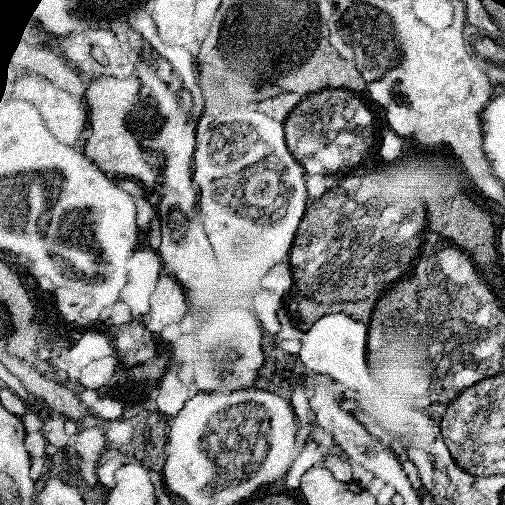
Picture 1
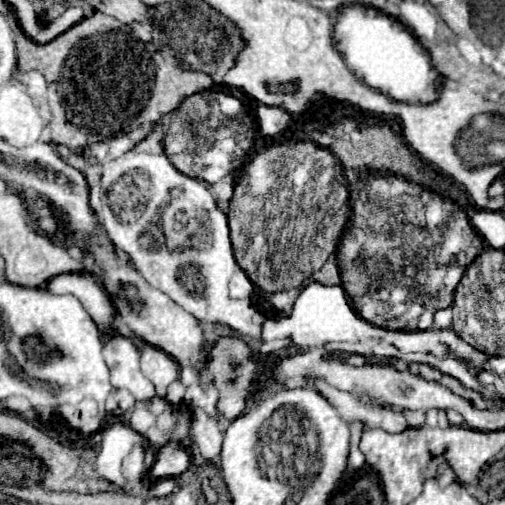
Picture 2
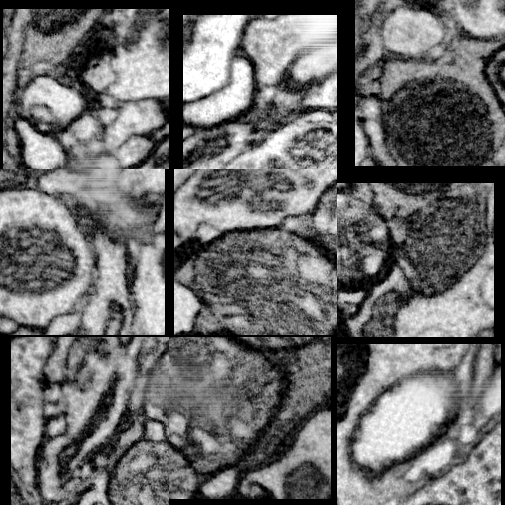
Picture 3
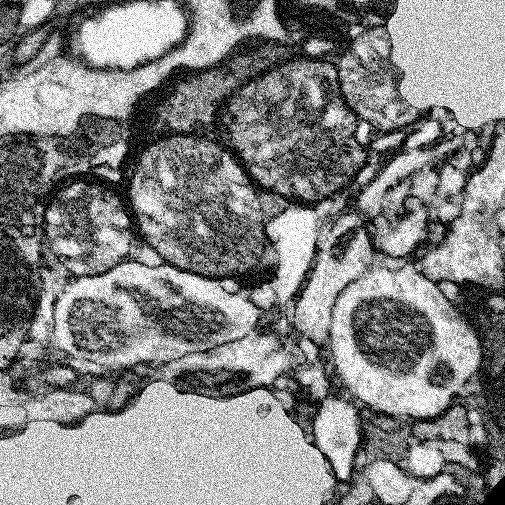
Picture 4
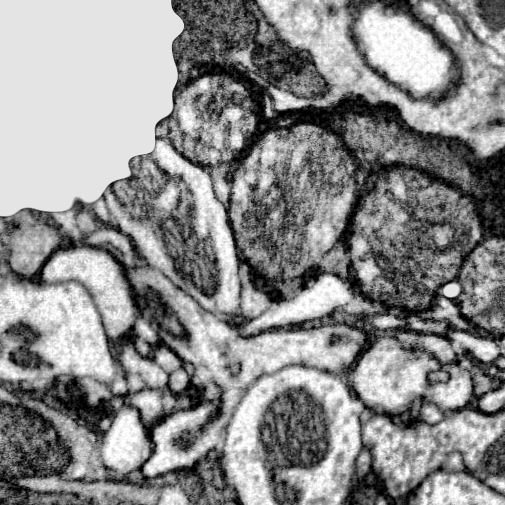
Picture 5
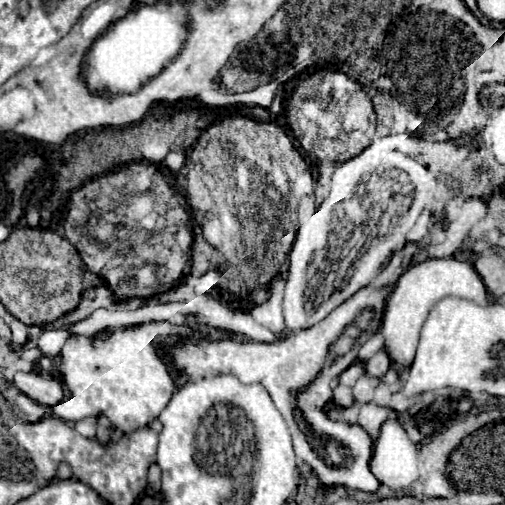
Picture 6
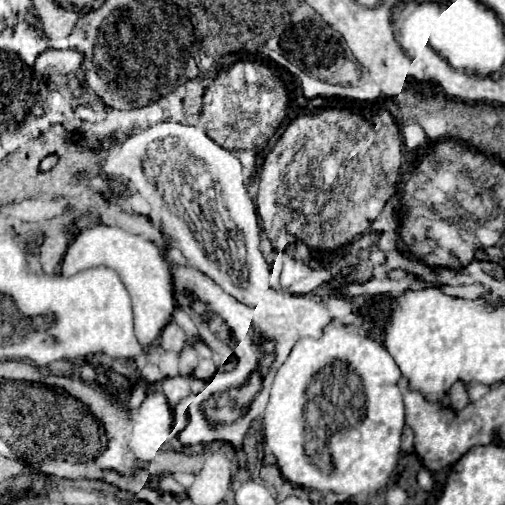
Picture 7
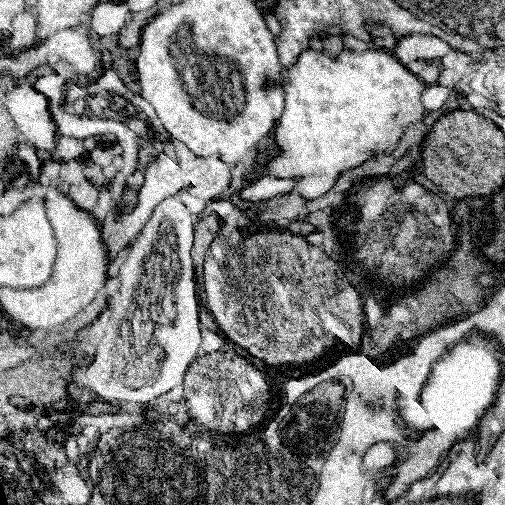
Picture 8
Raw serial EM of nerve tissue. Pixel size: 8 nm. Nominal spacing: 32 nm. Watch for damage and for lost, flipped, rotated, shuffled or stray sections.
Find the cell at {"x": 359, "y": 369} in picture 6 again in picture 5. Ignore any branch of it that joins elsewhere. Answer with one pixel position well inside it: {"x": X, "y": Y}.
{"x": 166, "y": 358}

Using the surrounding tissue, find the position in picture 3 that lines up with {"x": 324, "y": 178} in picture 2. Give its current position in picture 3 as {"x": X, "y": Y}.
{"x": 302, "y": 330}

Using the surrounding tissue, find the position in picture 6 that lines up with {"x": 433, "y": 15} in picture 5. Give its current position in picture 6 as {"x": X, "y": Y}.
{"x": 113, "y": 8}

